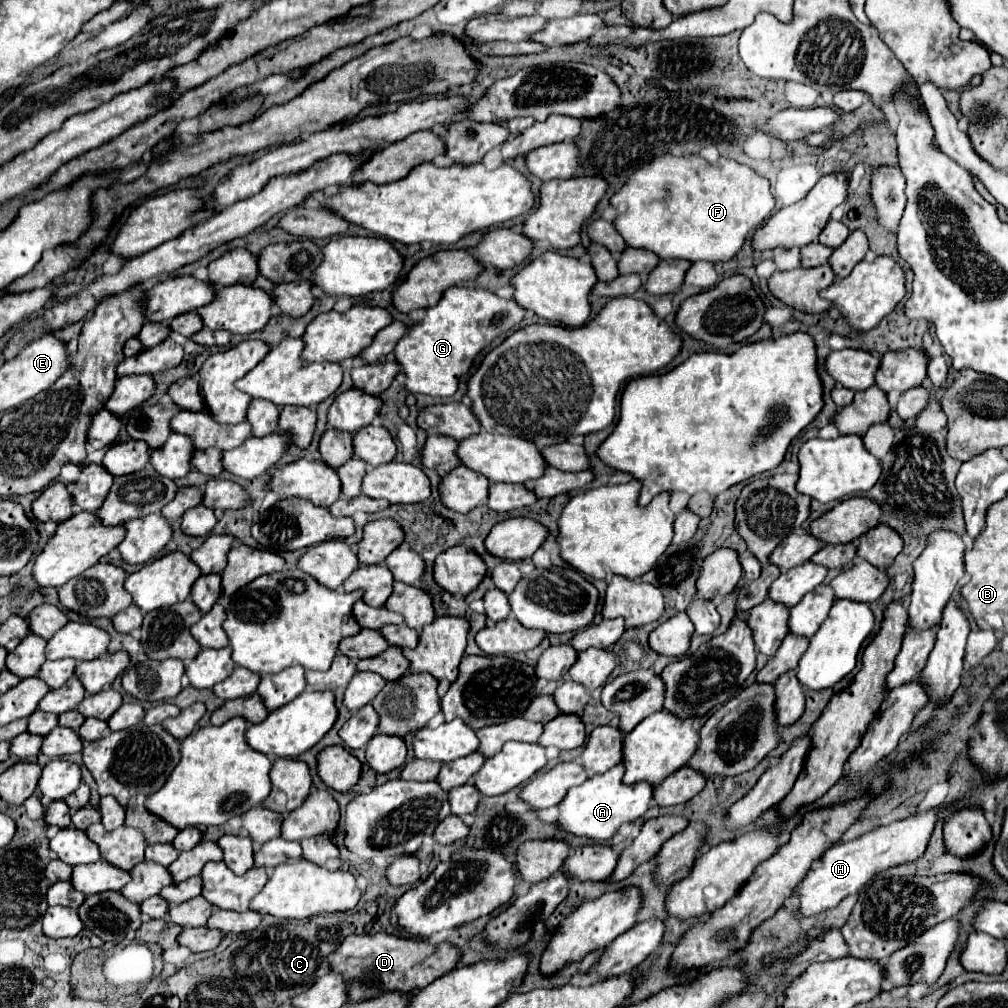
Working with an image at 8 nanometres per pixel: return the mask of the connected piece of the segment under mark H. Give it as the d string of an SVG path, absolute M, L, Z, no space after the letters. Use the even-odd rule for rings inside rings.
M938 806L930 808L920 814L912 814L904 820L896 820L892 824L880 826L872 832L866 832L850 842L840 842L826 850L822 858L818 858L806 878L802 880L802 888L798 892L800 904L798 912L802 916L814 916L822 910L834 908L840 900L844 900L850 894L856 894L864 884L872 882L878 874L886 872L888 868L900 866L900 864L910 864L918 858L924 856L932 830L938 820Z

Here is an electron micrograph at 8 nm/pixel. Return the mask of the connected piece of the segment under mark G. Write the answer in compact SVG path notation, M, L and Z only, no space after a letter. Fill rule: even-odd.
M452 286L442 300L426 310L420 324L414 324L396 344L396 360L406 372L406 390L428 396L450 398L458 390L458 380L470 372L474 358L490 346L496 336L508 334L526 318L526 308L480 288Z

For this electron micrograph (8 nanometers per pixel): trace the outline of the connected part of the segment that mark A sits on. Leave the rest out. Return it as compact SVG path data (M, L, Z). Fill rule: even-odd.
M616 764L614 768L610 768L610 772L592 776L584 784L570 788L566 798L558 804L560 828L572 832L574 836L586 836L598 842L606 842L624 822L634 822L642 814L646 814L654 798L654 788L650 788L650 784L622 784L622 772L622 764Z

